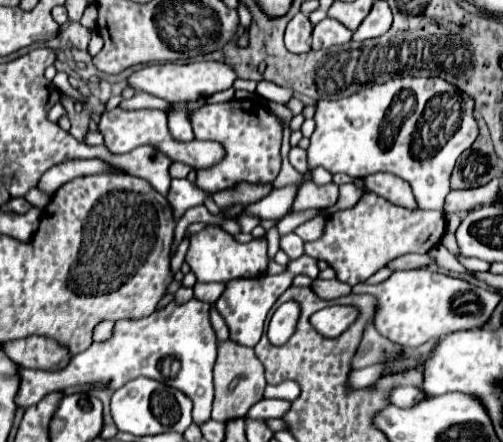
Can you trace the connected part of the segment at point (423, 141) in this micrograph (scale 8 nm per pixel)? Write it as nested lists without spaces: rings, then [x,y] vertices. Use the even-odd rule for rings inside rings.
[[[396,78],[364,88],[342,100],[318,100],[314,112],[316,130],[310,136],[308,146],[308,172],[300,182],[310,180],[310,170],[316,166],[324,166],[330,174],[344,172],[358,178],[366,178],[368,174],[376,172],[390,172],[412,186],[418,208],[446,214],[444,200],[450,192],[450,174],[456,158],[476,140],[476,120],[472,110],[474,102],[470,102],[466,94],[454,90],[454,86],[442,78]]]

